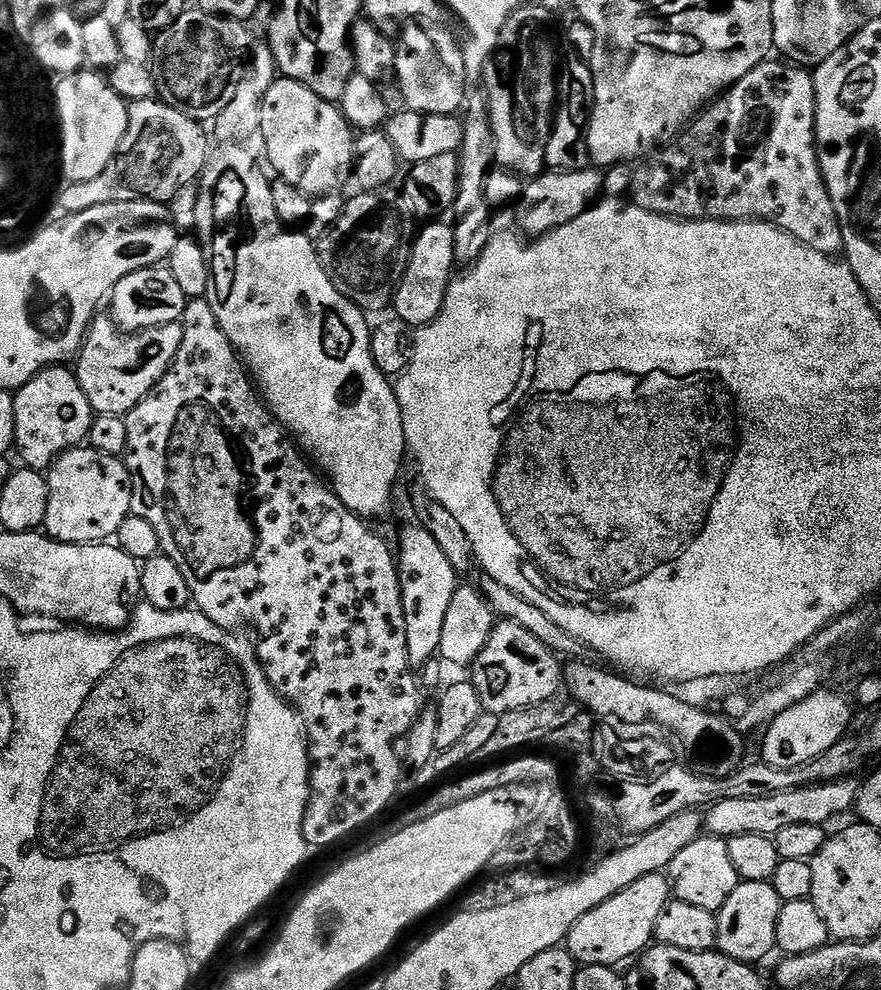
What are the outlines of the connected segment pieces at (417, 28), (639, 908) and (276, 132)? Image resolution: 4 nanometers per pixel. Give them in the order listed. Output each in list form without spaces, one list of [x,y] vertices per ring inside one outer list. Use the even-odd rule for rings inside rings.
[[[412,22],[403,27],[401,38],[396,42],[396,83],[408,102],[409,111],[424,116],[450,116],[461,111],[468,96],[470,81],[465,66],[465,56],[461,41],[448,30],[440,26],[422,26]]]
[[[655,872],[646,878],[638,878],[626,890],[606,898],[602,906],[582,914],[570,930],[566,947],[577,965],[607,964],[620,966],[631,956],[639,957],[653,943],[658,914],[670,903],[670,881],[667,875]]]
[[[278,78],[273,82],[262,102],[260,132],[268,140],[266,160],[268,164],[272,163],[275,175],[290,182],[292,186],[298,186],[307,196],[315,198],[328,192],[335,192],[347,176],[349,179],[353,175],[356,141],[352,125],[333,101],[323,100],[302,82],[287,78]]]

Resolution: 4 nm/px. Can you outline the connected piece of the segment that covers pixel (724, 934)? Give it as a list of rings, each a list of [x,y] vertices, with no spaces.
[[[743,881],[726,898],[726,902],[716,913],[718,922],[718,938],[716,948],[725,956],[740,960],[744,964],[755,965],[756,960],[764,960],[771,952],[777,951],[776,935],[778,934],[778,914],[782,901],[778,890],[774,890],[771,882]]]

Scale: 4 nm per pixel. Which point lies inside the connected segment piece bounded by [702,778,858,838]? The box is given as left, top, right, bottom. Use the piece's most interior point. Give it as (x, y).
(817, 803)

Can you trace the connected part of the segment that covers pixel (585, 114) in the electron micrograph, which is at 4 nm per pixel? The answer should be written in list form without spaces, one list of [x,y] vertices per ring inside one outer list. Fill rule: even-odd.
[[[540,4],[517,7],[498,38],[498,48],[488,61],[482,84],[488,87],[488,117],[494,130],[499,167],[519,172],[524,178],[541,176],[546,169],[570,172],[589,167],[588,120],[592,116],[594,78],[591,67],[572,49],[567,35],[556,25],[550,9]]]

